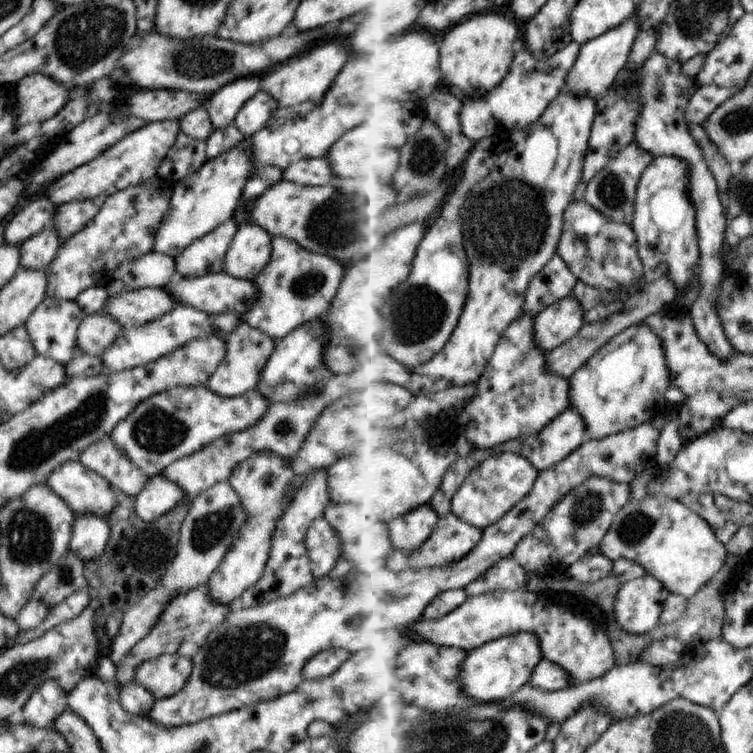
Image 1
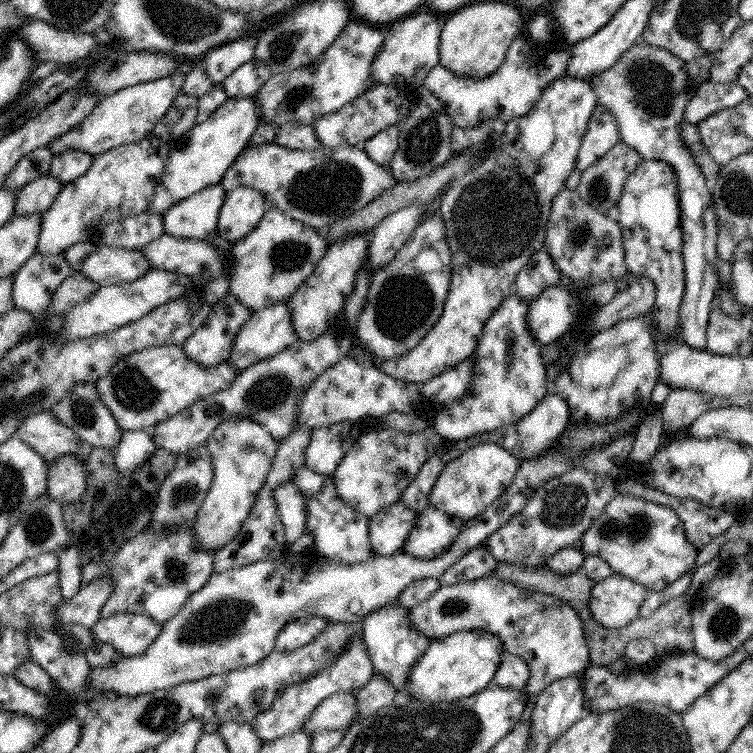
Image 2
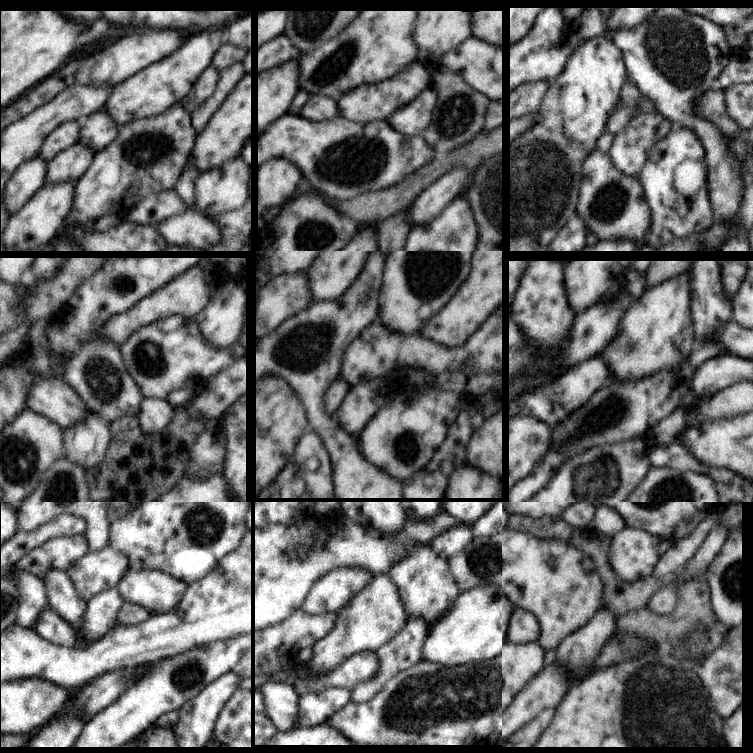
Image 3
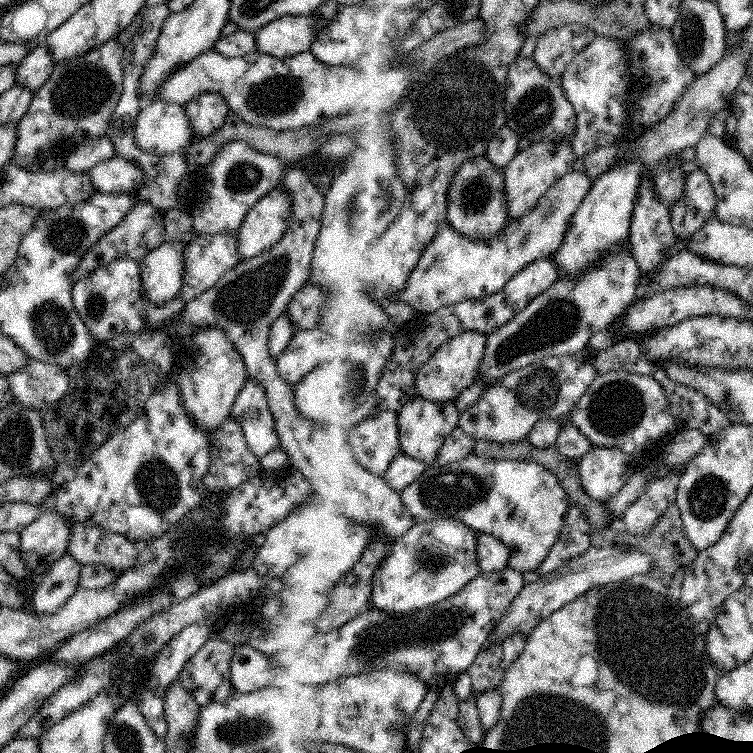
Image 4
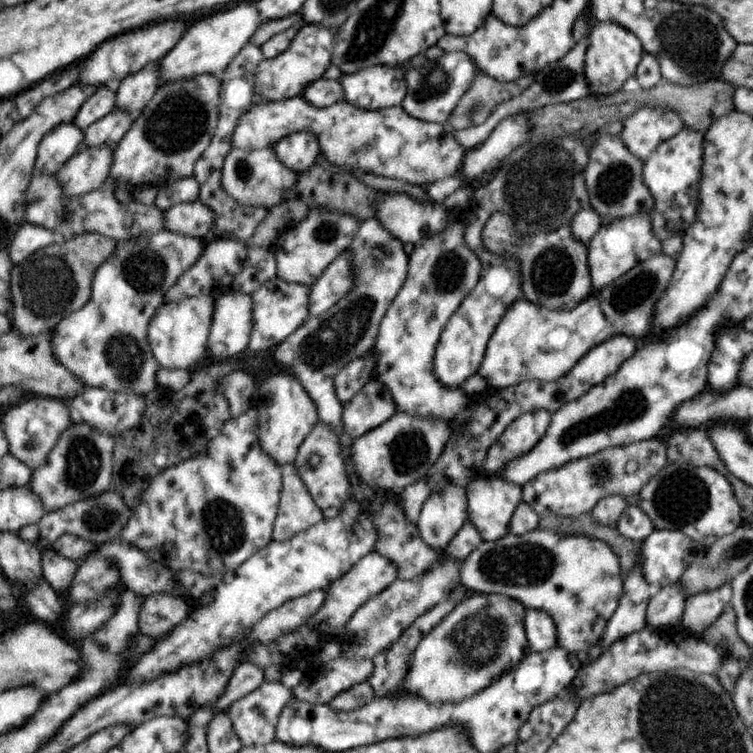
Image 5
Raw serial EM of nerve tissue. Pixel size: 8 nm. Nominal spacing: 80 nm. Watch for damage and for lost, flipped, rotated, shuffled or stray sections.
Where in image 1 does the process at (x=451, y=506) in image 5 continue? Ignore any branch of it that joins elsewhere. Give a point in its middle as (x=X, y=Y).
(x=409, y=533)

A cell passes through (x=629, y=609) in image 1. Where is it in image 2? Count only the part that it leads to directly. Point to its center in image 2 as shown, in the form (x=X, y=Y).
(x=614, y=603)

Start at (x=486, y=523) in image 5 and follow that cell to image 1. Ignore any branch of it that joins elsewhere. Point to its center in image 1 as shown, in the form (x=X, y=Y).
(x=454, y=538)

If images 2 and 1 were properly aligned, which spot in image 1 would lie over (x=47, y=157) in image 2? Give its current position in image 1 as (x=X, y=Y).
(x=56, y=201)

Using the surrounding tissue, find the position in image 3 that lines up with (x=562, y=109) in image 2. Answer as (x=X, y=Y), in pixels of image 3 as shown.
(x=593, y=81)

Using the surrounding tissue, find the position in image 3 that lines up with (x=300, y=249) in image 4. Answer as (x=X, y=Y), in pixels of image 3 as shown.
(x=364, y=298)

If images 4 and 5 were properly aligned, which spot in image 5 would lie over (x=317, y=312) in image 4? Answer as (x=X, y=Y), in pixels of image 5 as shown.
(x=390, y=367)

